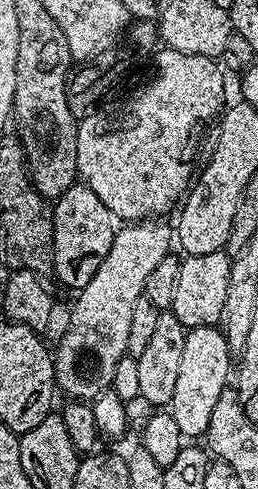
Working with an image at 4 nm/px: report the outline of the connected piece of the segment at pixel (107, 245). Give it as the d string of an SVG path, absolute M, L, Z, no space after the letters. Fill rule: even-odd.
M78 181L56 200L52 207L54 213L54 269L53 274L66 287L81 289L96 277L100 261L108 257L116 230L116 220L110 211L92 193L85 183Z

